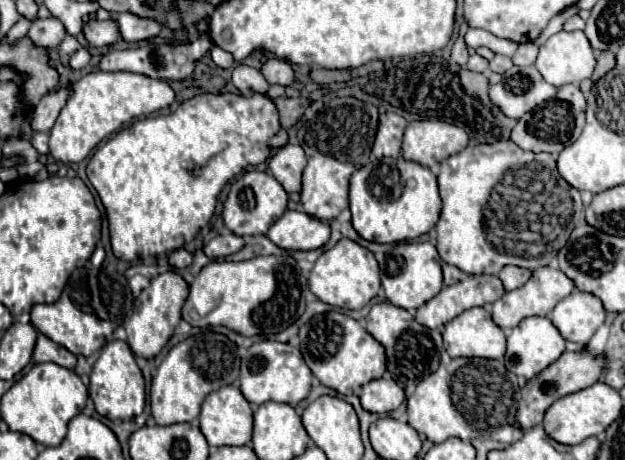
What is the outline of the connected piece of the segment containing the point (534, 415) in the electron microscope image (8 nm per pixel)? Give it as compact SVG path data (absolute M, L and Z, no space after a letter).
M563 351L563 355L555 363L551 363L547 369L543 369L533 379L529 379L527 385L521 389L517 425L521 429L531 429L531 427L539 425L543 421L547 407L553 405L559 397L565 397L569 393L581 391L581 389L597 383L601 377L603 365L605 365L603 355L589 355L587 351Z

